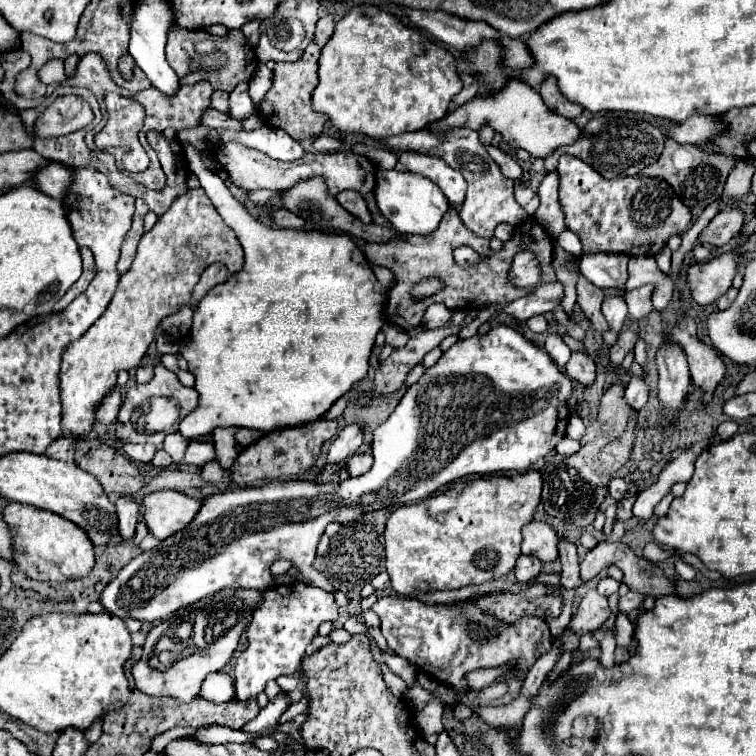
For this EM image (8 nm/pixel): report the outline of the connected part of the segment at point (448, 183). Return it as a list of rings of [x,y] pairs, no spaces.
[[[402,152],[400,162],[402,162],[402,166],[406,166],[406,170],[422,174],[422,176],[430,178],[434,184],[438,184],[440,190],[450,200],[450,206],[462,204],[462,198],[466,194],[466,180],[462,178],[462,174],[458,170],[454,170],[446,162],[442,162],[442,158],[418,154],[418,152]]]

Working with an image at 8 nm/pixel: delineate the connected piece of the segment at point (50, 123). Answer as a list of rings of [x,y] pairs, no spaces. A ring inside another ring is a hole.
[[[58,96],[38,118],[36,134],[40,138],[64,136],[88,126],[92,118],[90,106],[80,96]]]

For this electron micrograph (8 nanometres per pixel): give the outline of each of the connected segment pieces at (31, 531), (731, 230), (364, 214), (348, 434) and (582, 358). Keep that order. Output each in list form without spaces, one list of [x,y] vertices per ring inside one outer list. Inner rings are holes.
[[[14,502],[4,506],[4,520],[12,532],[16,568],[28,578],[64,582],[86,576],[94,566],[94,546],[86,532],[74,526],[74,522],[34,506],[22,506]]]
[[[726,208],[708,222],[708,226],[698,236],[698,242],[724,246],[726,242],[730,242],[732,236],[736,236],[742,230],[742,224],[744,224],[744,214],[738,208]]]
[[[348,190],[348,192],[340,192],[340,194],[336,196],[336,200],[338,200],[350,214],[354,214],[356,218],[360,218],[362,222],[372,222],[370,210],[368,210],[366,200],[362,198],[362,194]]]
[[[348,424],[340,434],[338,438],[330,444],[330,452],[328,452],[328,462],[336,464],[340,460],[344,460],[346,456],[354,454],[360,444],[364,440],[364,430],[360,424]]]
[[[574,350],[572,352],[572,356],[570,356],[568,364],[564,366],[564,370],[566,370],[566,374],[572,380],[576,380],[576,382],[580,382],[584,386],[592,384],[594,378],[596,378],[596,364],[594,364],[594,360],[586,352],[582,352],[582,350]]]

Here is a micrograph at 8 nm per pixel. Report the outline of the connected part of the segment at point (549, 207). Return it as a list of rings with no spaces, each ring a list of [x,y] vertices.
[[[550,172],[540,182],[538,196],[540,196],[540,208],[536,210],[538,222],[542,222],[542,226],[546,226],[546,230],[550,230],[552,236],[558,236],[560,232],[566,230],[566,226],[564,226],[564,212],[558,202],[558,174],[556,172]]]

